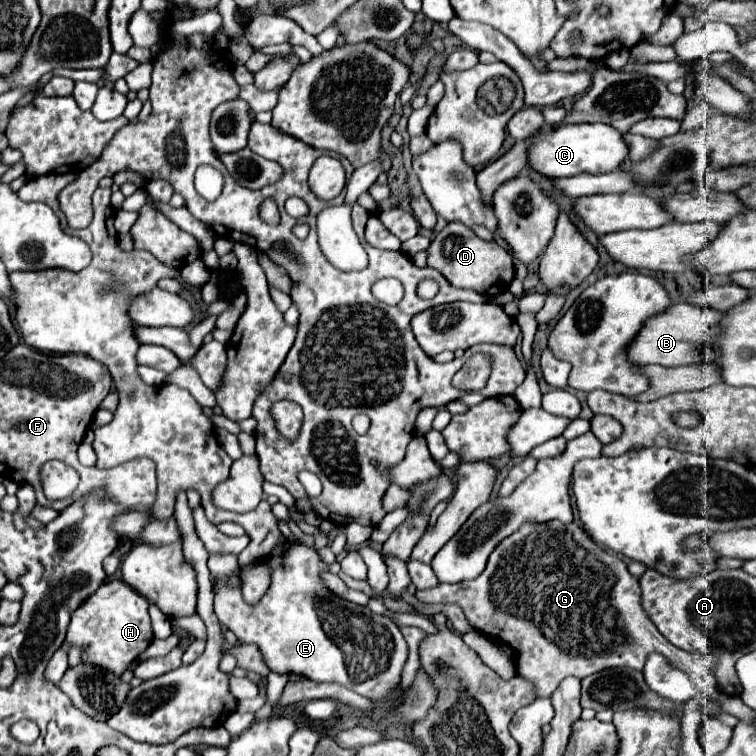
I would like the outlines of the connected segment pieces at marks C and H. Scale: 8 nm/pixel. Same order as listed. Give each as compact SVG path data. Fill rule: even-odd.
M565 124L565 126L553 128L553 130L541 130L539 134L535 134L531 138L527 166L541 176L563 178L563 176L577 176L583 172L589 172L589 174L613 172L625 158L627 158L627 144L621 140L621 134L615 128L611 128L607 124Z
M109 580L101 584L101 588L89 596L89 600L85 600L77 612L73 612L65 642L69 646L83 648L83 664L93 664L105 672L121 676L153 640L147 608L149 602L131 586L121 580Z

